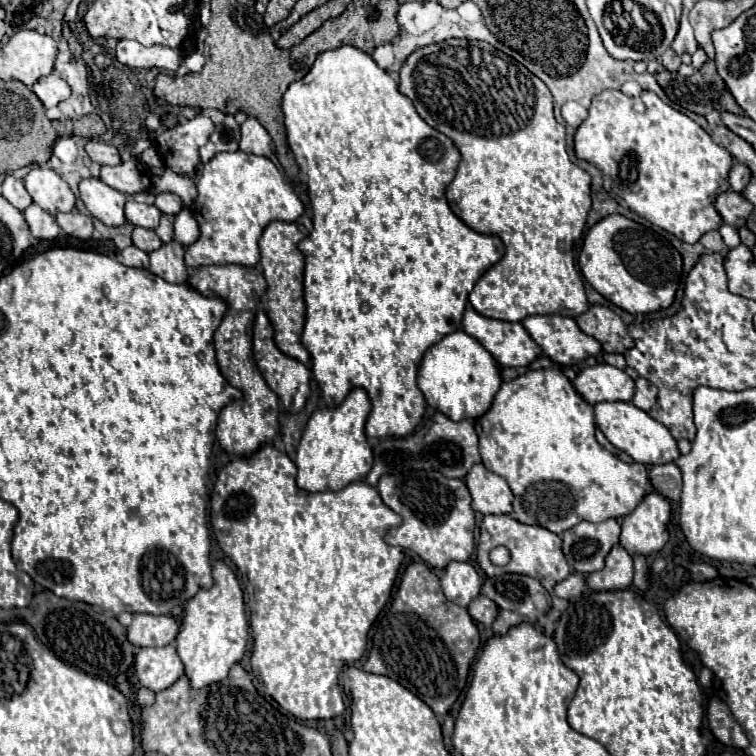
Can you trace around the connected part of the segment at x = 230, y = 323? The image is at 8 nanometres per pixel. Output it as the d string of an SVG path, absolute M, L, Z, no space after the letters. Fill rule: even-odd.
M226 264L226 266L200 266L188 276L188 284L192 288L196 288L204 296L218 296L228 306L222 324L214 332L216 360L222 376L234 388L238 388L244 394L244 398L220 412L216 438L226 452L240 454L240 456L248 456L256 452L262 444L274 440L280 432L280 424L278 424L280 400L268 388L266 380L258 372L258 366L254 364L252 358L252 326L256 318L258 300L254 296L254 282L246 280L246 272L254 272L254 268L240 266L240 264Z

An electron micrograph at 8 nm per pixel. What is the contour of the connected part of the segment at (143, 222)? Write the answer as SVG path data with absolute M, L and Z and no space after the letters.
M128 198L126 206L124 206L124 212L126 212L126 220L130 224L142 226L142 228L156 228L158 220L162 216L162 212L158 212L156 206L140 204L140 202L134 202L132 198Z

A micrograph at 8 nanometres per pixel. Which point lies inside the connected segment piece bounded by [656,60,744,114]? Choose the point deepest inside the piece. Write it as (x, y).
(700, 92)

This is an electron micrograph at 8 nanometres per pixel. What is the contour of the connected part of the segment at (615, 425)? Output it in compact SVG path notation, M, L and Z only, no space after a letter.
M600 402L594 406L594 418L596 426L602 430L602 434L622 452L630 454L636 462L654 466L654 464L666 464L674 462L680 452L676 448L676 440L658 424L654 418L650 418L646 412L636 408L634 404L628 402Z

